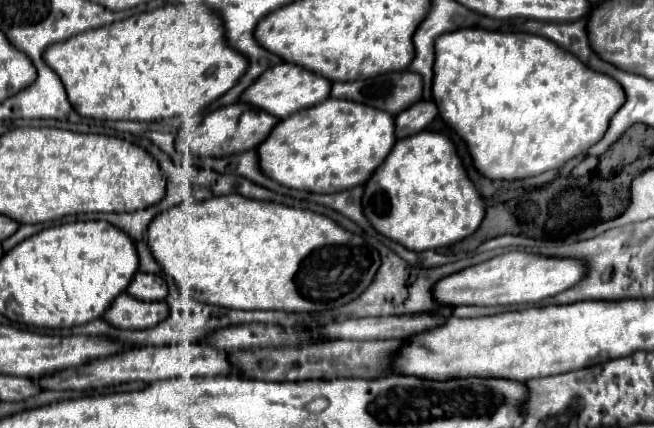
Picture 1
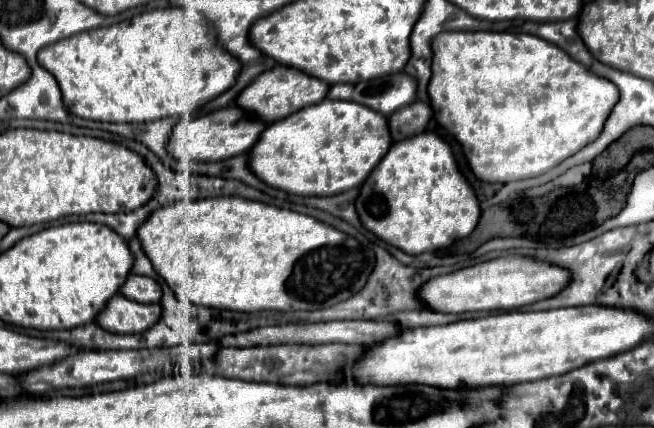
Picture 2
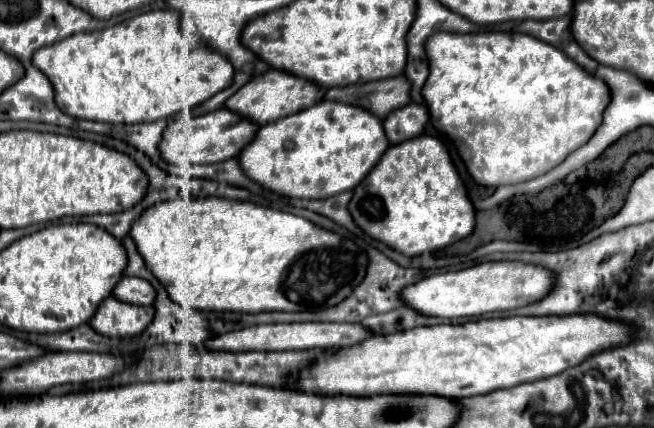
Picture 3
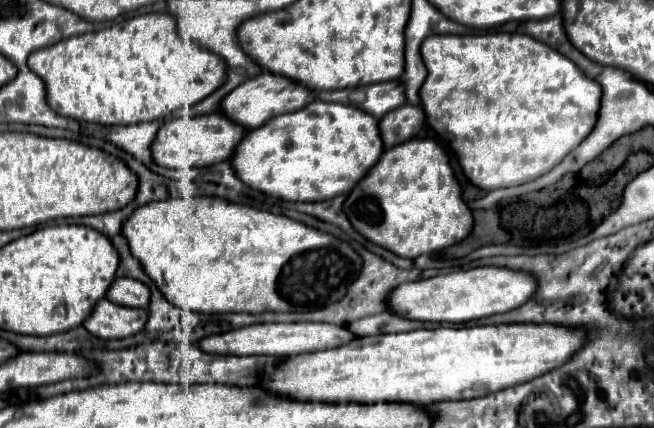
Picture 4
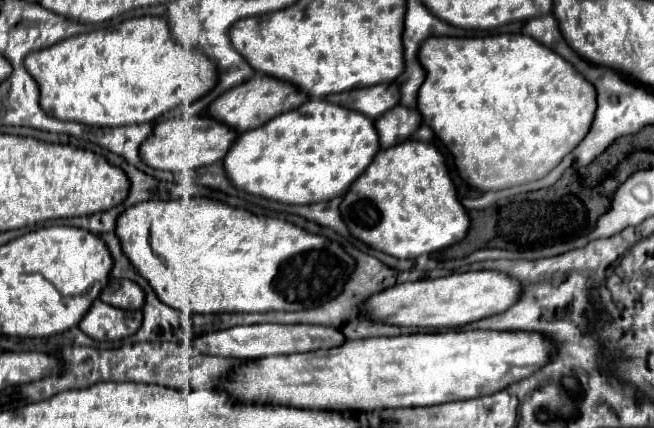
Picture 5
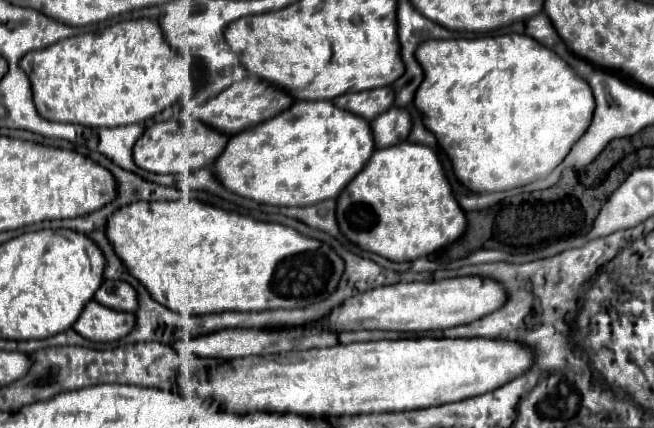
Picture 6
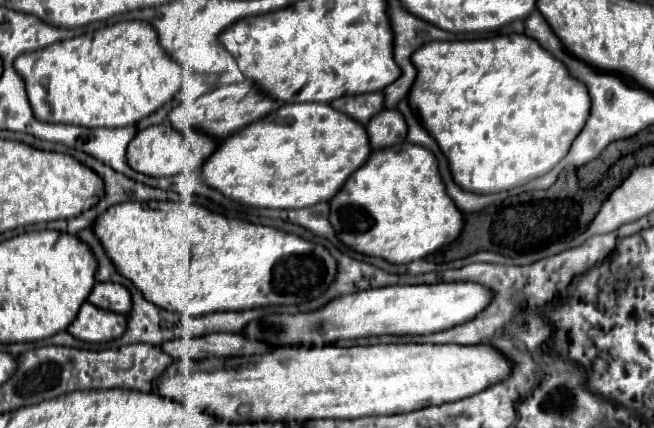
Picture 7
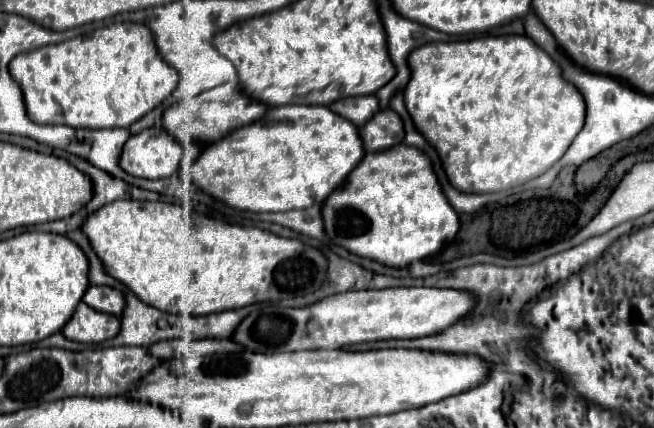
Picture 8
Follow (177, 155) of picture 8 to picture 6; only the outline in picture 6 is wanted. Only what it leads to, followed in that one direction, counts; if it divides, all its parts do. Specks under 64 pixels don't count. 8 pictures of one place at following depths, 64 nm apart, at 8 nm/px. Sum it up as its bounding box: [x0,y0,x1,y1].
[132,120,228,174]

